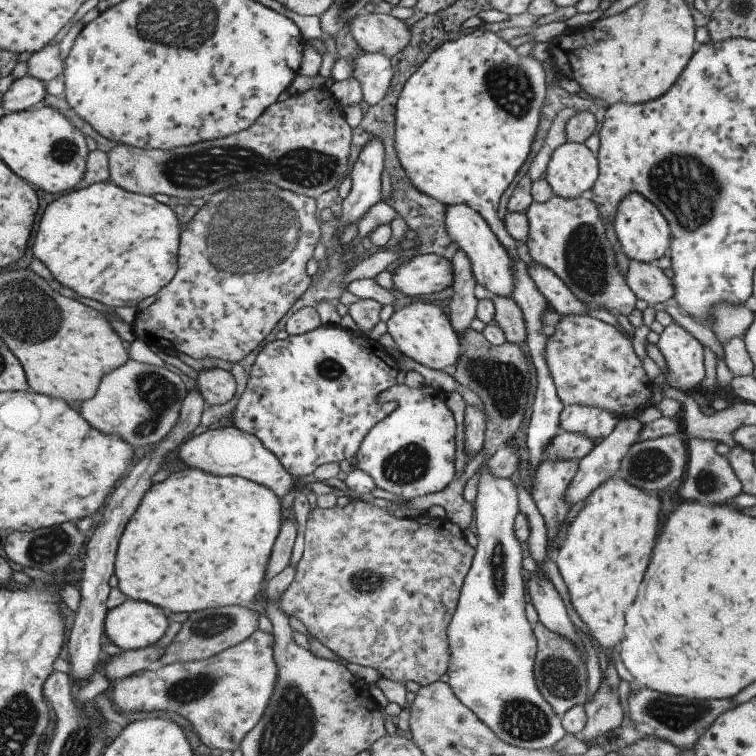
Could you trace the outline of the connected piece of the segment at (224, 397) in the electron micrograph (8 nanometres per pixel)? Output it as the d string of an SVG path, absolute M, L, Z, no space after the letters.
M213 368L200 371L198 376L196 388L205 405L223 405L235 396L236 384L229 371Z

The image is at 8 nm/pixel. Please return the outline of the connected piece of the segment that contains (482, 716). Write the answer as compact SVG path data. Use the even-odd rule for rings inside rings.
M489 464L478 469L476 496L472 505L473 519L477 529L477 546L460 589L457 607L446 636L450 651L450 662L446 671L447 685L453 695L484 726L487 726L496 738L503 743L519 749L543 749L551 747L565 732L551 706L545 702L534 686L532 667L536 654L536 639L525 617L525 587L521 576L523 554L520 541L514 534L514 519L519 513L519 504L515 484L510 479L495 477Z

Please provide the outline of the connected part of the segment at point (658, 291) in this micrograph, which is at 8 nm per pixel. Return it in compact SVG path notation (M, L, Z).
M629 260L625 272L625 284L633 296L645 301L648 306L664 303L673 296L673 286L663 271L654 262L642 263Z

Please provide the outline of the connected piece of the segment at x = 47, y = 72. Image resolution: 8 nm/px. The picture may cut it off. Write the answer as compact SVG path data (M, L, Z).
M59 44L45 45L26 60L27 75L39 79L42 83L51 82L53 78L63 74L62 60Z

